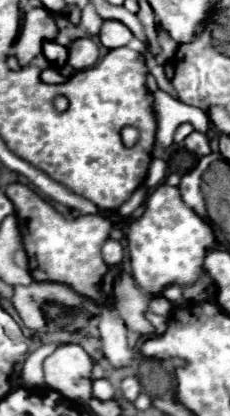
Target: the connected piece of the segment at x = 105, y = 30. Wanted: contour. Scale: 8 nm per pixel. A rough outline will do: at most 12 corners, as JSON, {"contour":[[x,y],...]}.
{"contour":[[103,21],[99,41],[107,49],[125,47],[133,33],[123,23]]}

